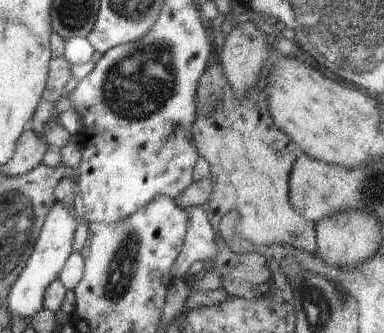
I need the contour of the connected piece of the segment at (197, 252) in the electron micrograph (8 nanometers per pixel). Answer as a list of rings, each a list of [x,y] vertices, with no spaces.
[[[189,206],[186,209],[189,214],[187,232],[181,246],[179,256],[173,262],[171,274],[177,279],[187,276],[187,270],[193,262],[213,261],[217,256],[216,228],[214,228],[207,216],[205,207]]]

